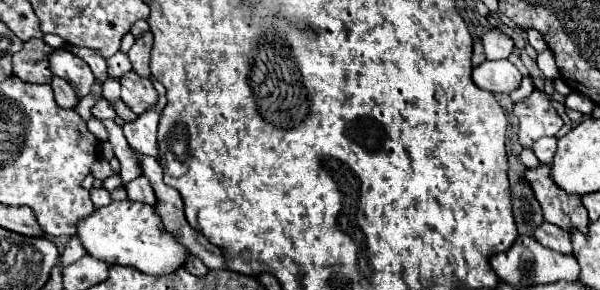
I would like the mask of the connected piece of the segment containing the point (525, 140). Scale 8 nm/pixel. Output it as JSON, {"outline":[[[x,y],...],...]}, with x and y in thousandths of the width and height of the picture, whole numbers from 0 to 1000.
{"outline":[[[890,307],[873,348],[857,355],[857,397],[867,424],[867,500],[877,514],[890,500],[890,479],[927,466],[937,445],[937,403],[917,362],[913,328],[897,307]]]}

